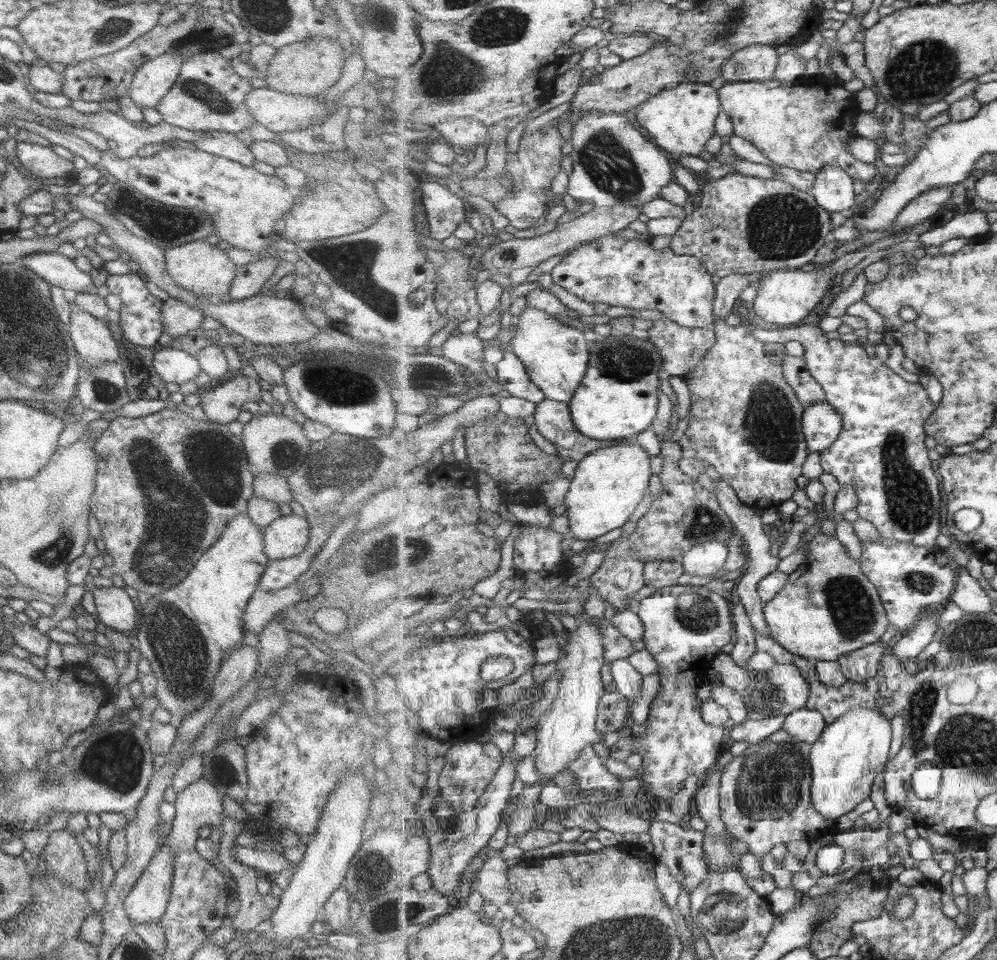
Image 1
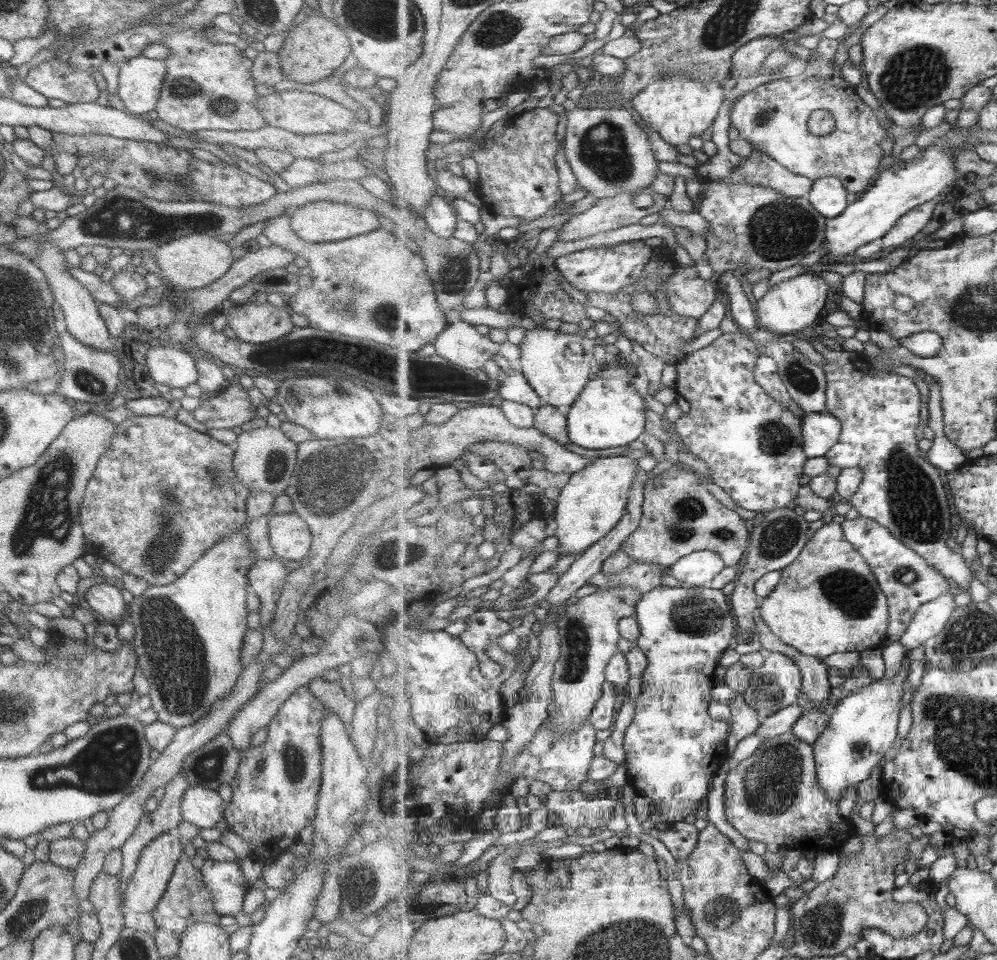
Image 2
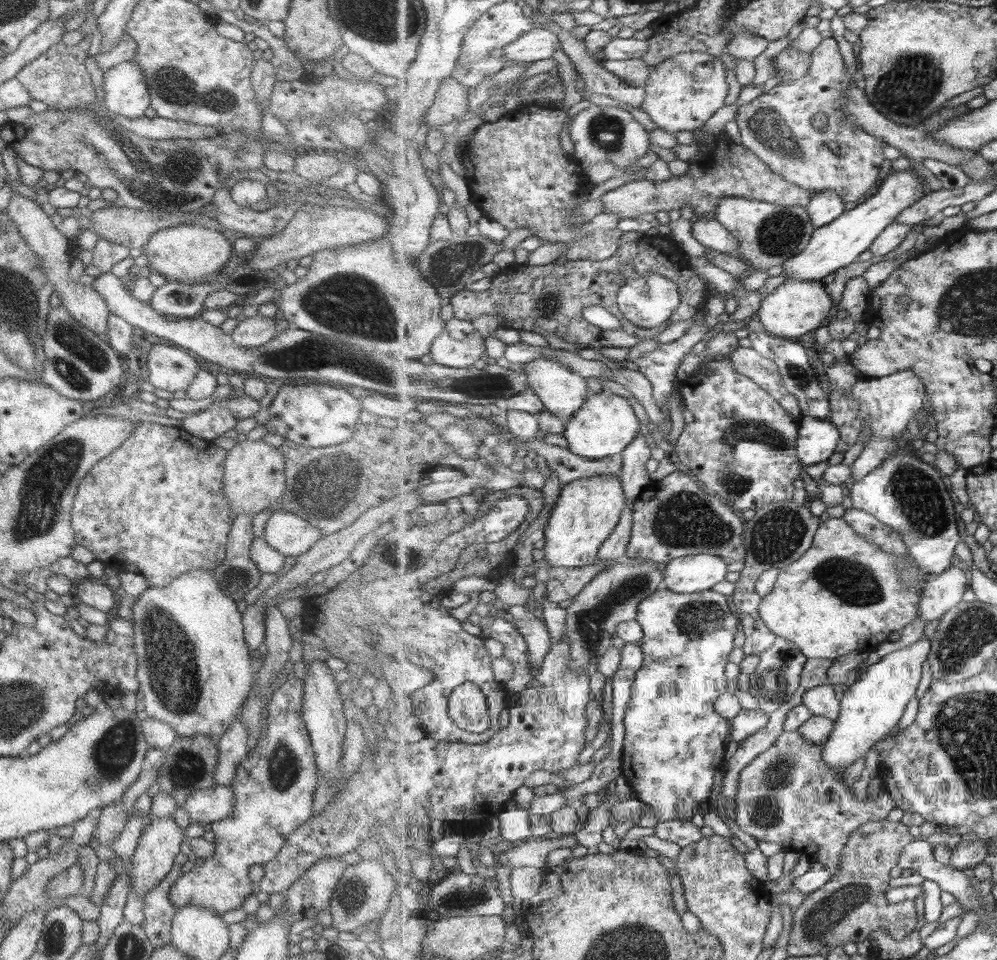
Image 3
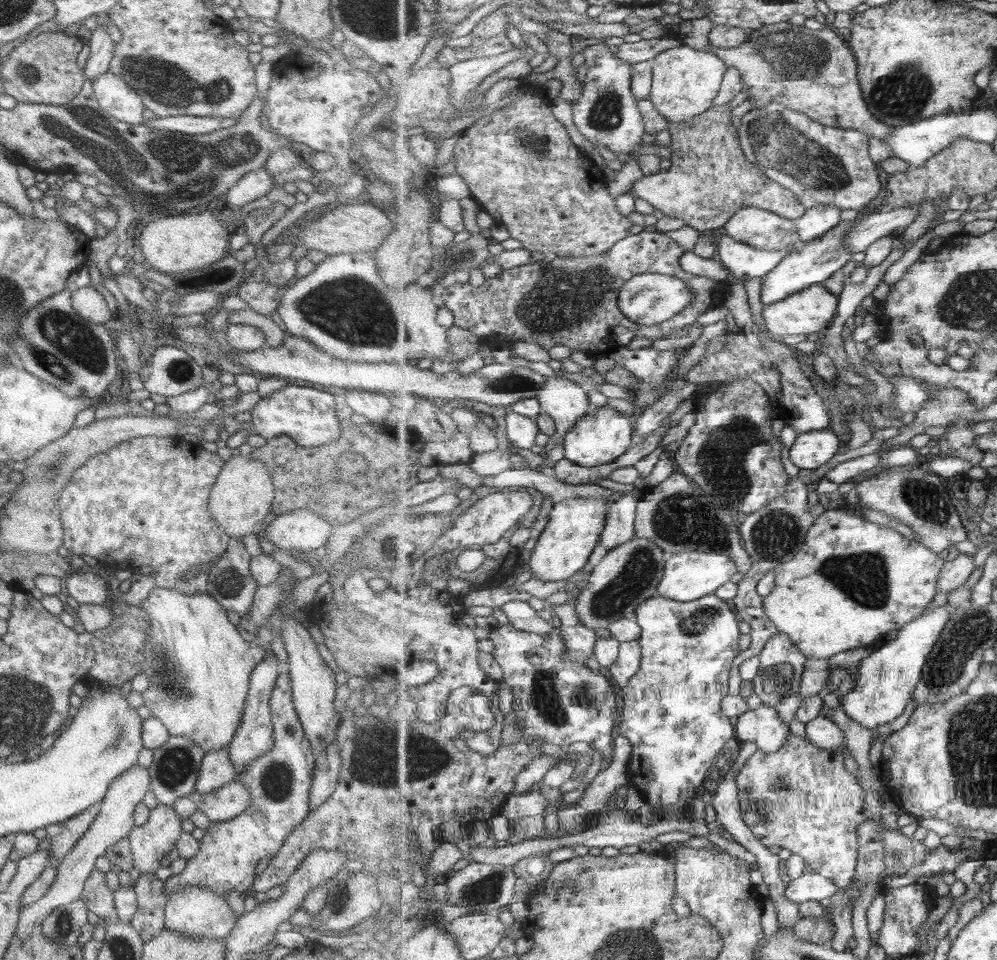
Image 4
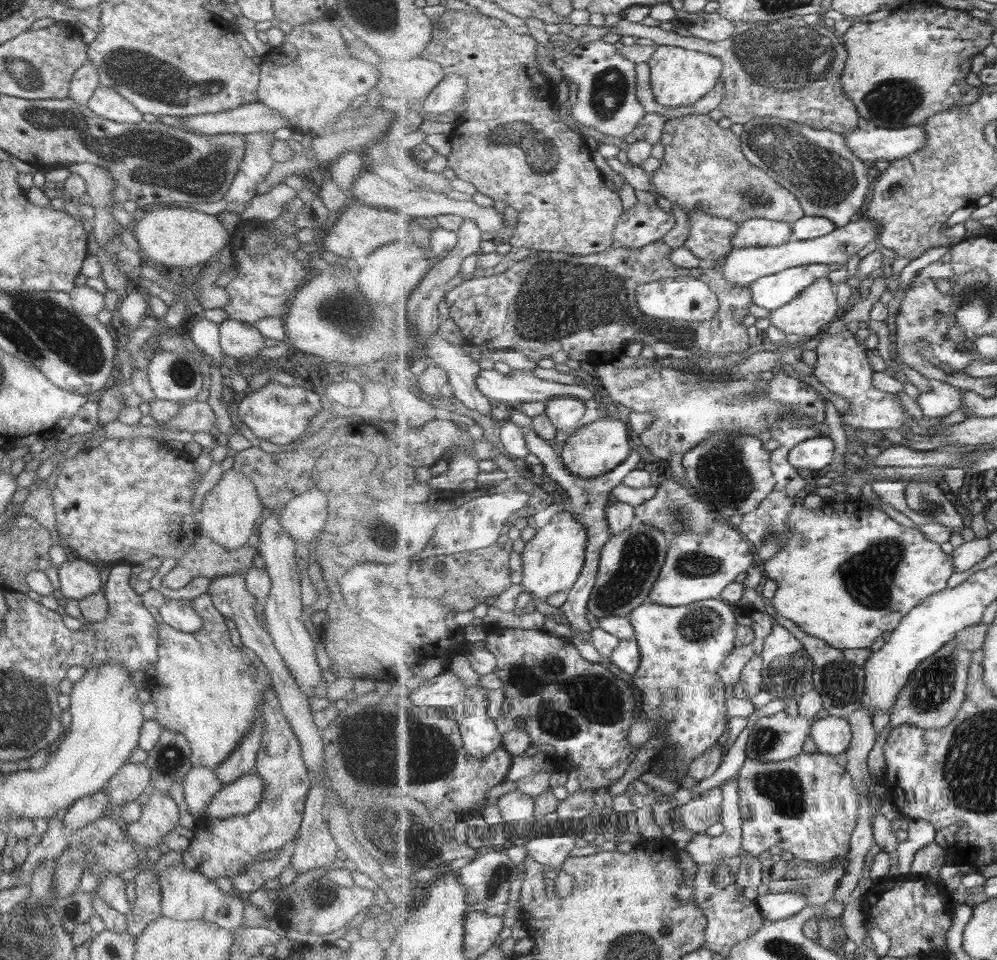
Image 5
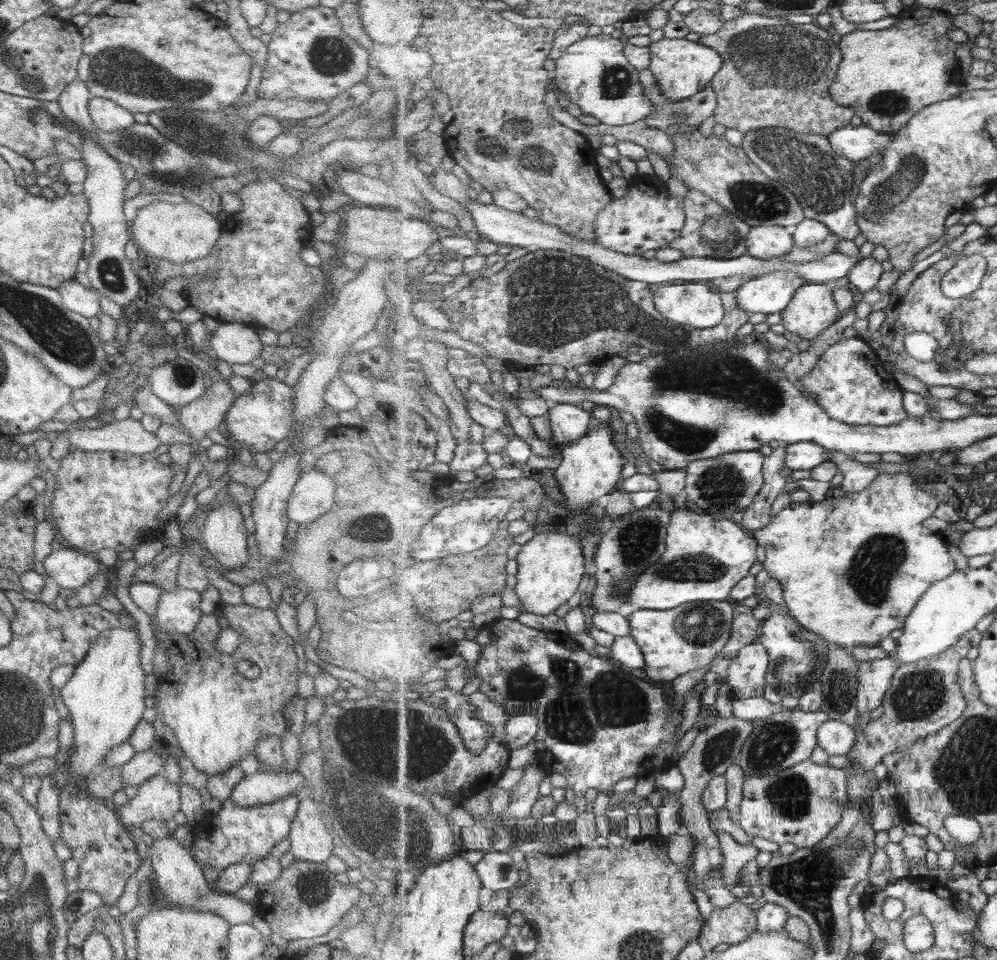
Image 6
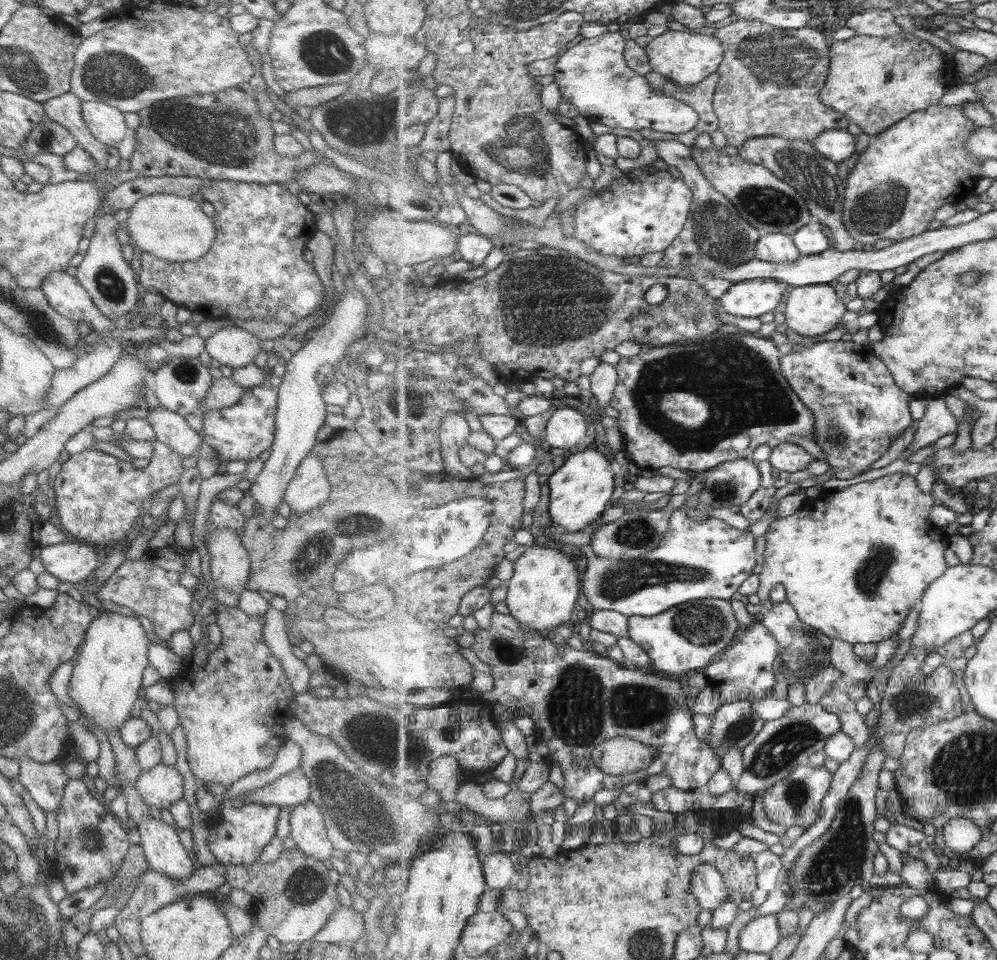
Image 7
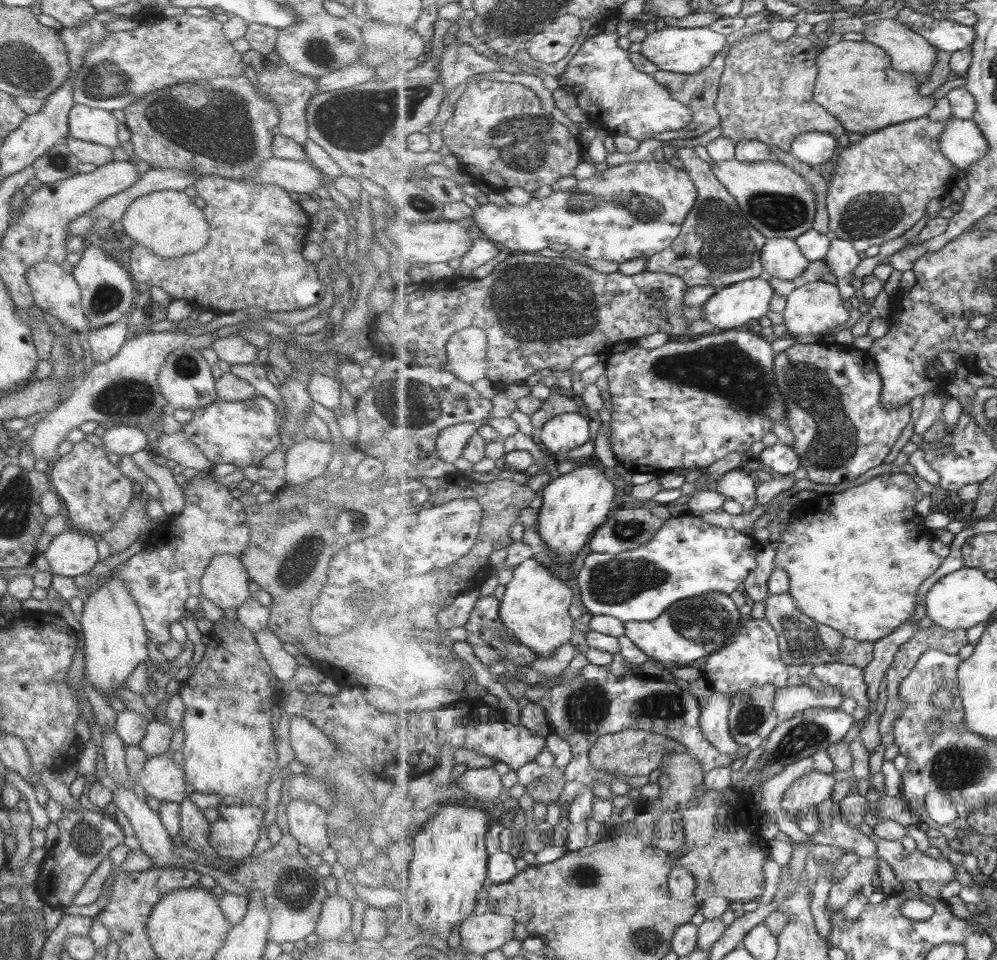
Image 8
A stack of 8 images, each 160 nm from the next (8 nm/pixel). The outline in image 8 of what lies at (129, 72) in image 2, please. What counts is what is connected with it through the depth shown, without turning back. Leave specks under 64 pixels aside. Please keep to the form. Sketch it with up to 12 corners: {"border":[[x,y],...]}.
{"border":[[73,104],[68,136],[113,149],[111,111]]}

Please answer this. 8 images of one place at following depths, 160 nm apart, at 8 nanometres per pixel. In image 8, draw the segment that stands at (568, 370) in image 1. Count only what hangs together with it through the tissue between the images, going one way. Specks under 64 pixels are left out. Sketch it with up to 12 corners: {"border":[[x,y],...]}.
{"border":[[565,413],[543,426],[540,442],[551,453],[591,440],[591,424]]}

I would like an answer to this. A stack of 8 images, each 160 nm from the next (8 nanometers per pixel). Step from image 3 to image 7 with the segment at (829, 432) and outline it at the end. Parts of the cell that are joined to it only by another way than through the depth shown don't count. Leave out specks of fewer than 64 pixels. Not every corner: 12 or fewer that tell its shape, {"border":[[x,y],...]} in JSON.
{"border":[[787,441],[772,450],[769,462],[780,471],[809,468],[806,448]]}

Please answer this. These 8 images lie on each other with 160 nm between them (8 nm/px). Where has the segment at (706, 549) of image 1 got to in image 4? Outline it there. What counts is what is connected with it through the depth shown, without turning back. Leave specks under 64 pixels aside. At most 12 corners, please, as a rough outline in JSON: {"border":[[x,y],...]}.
{"border":[[722,553],[667,554],[658,594],[686,603],[739,572]]}

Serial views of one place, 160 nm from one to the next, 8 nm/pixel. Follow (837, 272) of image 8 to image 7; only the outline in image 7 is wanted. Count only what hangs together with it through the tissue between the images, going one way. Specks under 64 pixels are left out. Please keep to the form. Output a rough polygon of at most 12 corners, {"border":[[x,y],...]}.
{"border":[[748,140],[739,156],[806,197],[810,213],[853,250],[839,166],[812,141]]}

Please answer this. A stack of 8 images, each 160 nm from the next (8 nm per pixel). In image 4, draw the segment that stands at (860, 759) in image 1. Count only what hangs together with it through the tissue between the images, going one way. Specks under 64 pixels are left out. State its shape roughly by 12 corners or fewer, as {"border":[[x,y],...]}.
{"border":[[953,607],[861,661],[841,707],[875,730],[905,714]]}

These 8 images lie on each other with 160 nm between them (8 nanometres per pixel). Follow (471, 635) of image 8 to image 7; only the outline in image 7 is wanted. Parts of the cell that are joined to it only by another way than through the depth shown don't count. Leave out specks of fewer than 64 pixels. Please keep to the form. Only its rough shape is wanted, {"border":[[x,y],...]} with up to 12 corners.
{"border":[[493,611],[487,704],[529,716],[578,805],[641,782],[592,752],[629,736],[649,777],[706,789],[721,758],[687,688],[559,648]]}

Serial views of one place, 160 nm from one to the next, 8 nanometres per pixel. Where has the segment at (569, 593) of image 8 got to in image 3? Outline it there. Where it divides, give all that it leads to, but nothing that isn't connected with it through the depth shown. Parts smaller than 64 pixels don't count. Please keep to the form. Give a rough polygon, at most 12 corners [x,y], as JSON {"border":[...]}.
{"border":[[615,475],[566,484],[548,518],[551,567],[598,563],[628,499]]}

